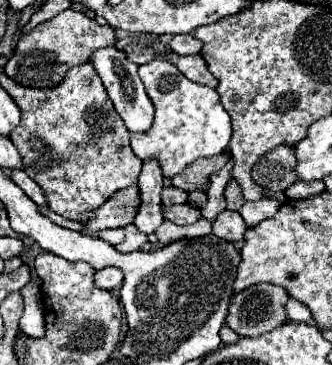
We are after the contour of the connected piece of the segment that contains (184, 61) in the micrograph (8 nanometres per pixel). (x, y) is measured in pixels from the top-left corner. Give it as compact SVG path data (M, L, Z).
M164 54L164 60L170 60L172 64L176 64L176 68L186 76L190 78L192 82L198 82L198 84L204 84L204 86L210 86L210 88L216 88L216 78L214 74L208 70L204 58L200 54L196 56L178 56L178 54Z

